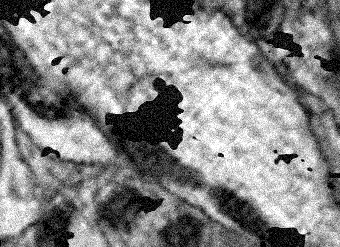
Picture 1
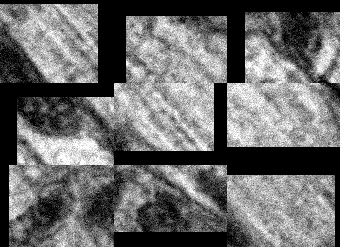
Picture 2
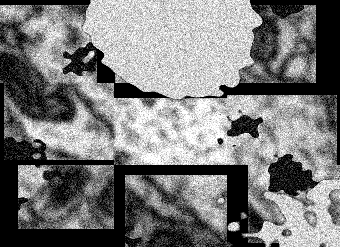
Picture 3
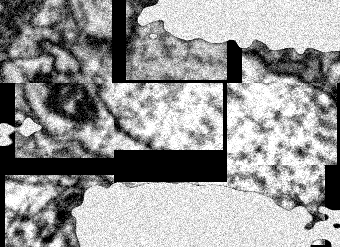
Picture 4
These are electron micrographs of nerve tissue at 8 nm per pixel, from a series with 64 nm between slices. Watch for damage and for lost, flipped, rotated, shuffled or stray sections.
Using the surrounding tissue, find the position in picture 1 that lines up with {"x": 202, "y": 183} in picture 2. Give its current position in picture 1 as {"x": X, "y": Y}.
{"x": 224, "y": 205}

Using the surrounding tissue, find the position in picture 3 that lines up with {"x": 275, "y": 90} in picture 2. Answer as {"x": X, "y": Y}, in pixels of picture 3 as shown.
{"x": 271, "y": 120}

